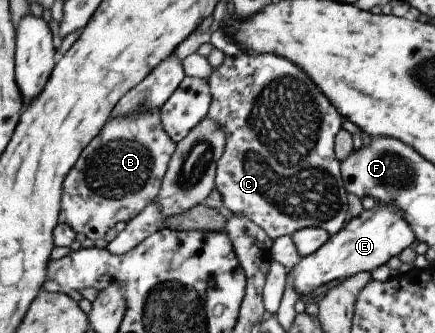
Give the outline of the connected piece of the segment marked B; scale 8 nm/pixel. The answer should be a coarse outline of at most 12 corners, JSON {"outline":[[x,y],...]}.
{"outline":[[155,107],[109,117],[61,185],[55,247],[156,198],[176,146]]}

